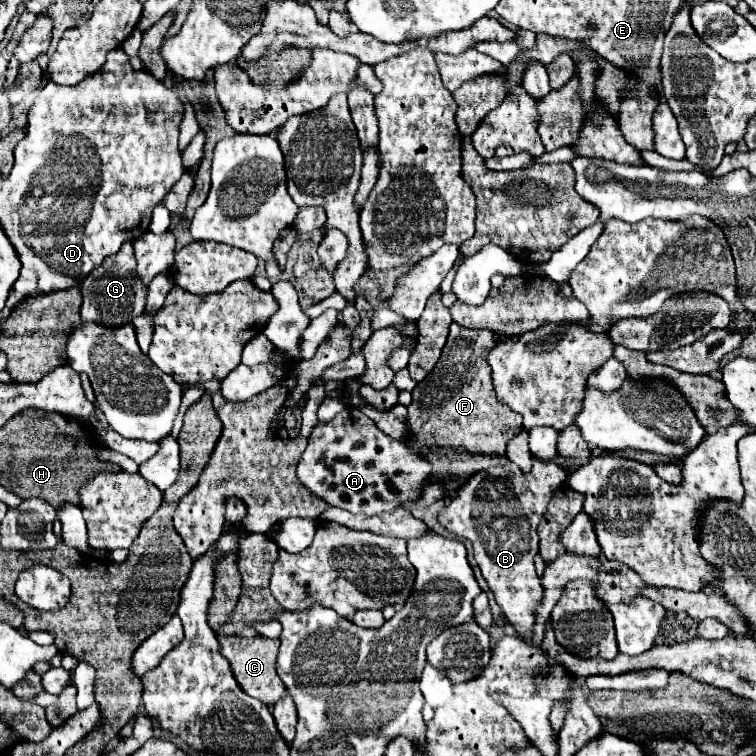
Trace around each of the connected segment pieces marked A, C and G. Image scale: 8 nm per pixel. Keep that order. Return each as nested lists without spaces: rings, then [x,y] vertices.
[[[346,407],[334,421],[318,423],[302,453],[296,475],[304,487],[322,497],[328,505],[350,513],[378,515],[392,513],[404,503],[418,501],[430,485],[434,471],[430,461],[414,453],[406,443],[386,437],[370,417],[356,407]]]
[[[218,635],[218,645],[220,653],[224,659],[228,659],[230,669],[234,673],[234,679],[242,687],[244,693],[250,697],[260,699],[264,705],[276,705],[280,699],[286,695],[286,687],[282,685],[280,677],[276,675],[276,655],[280,641],[278,639],[268,639],[268,637],[238,637],[238,635]]]
[[[126,241],[116,255],[106,257],[106,261],[96,267],[82,283],[82,309],[80,315],[84,321],[100,321],[102,325],[124,325],[138,317],[146,307],[148,285],[136,275],[136,259],[134,247]]]

